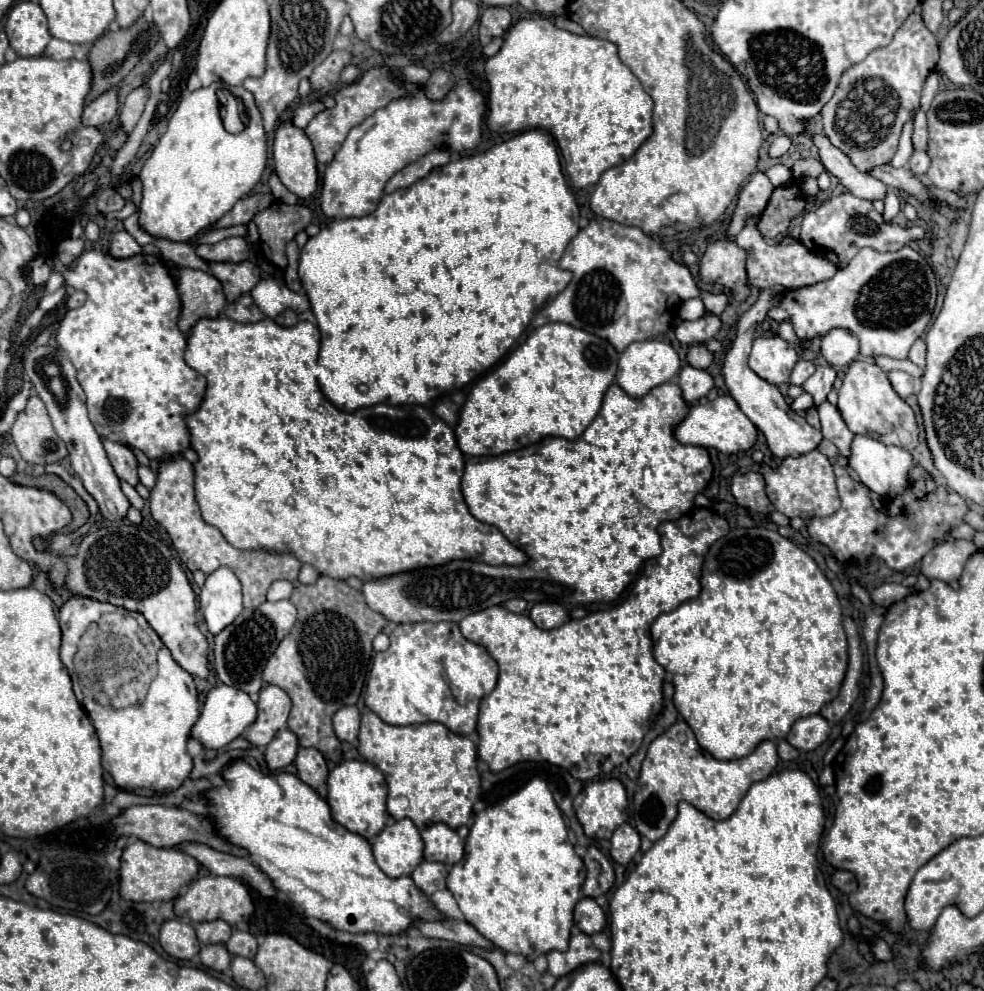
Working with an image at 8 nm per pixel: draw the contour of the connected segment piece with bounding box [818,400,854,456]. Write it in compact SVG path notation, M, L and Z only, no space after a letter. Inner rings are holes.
M826 400L826 402L822 402L818 406L818 412L820 412L820 422L822 422L822 428L820 428L822 430L822 436L828 438L830 442L834 442L844 456L850 456L850 442L852 442L854 434L844 424L838 408L832 406Z

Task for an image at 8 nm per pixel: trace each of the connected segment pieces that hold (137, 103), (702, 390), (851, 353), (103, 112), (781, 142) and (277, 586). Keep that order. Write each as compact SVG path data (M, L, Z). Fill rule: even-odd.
M140 86L138 90L132 90L122 106L122 112L120 112L120 126L124 132L132 132L138 118L142 116L144 112L144 104L148 100L148 88L146 86Z
M692 366L682 368L682 372L678 376L678 384L680 384L680 390L682 390L686 404L692 404L694 400L704 398L710 392L710 388L714 386L712 376L708 372L692 368Z
M834 328L820 340L820 354L830 366L846 368L858 358L858 338L844 328Z
M114 86L108 92L104 92L102 96L98 96L96 100L92 100L84 108L82 122L86 126L102 126L104 122L112 120L116 116L116 112L118 112L118 92L120 92L120 88Z
M778 136L769 147L769 154L773 158L778 158L785 154L791 147L792 142L788 136Z
M280 580L280 582L274 582L272 586L270 586L270 590L268 590L268 600L270 602L276 602L276 600L284 600L284 598L290 598L290 594L292 594L292 584L290 582L284 582L284 580Z

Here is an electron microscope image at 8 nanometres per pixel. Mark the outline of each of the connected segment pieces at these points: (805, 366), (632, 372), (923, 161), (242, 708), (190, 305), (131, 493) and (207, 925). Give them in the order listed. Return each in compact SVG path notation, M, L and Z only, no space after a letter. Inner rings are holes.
M798 360L794 370L792 370L792 376L790 376L790 384L796 384L796 386L802 386L812 374L814 374L814 364L808 362L808 360Z
M644 340L644 342L634 342L630 344L622 354L618 362L618 372L616 372L616 382L618 386L632 398L642 398L646 396L652 388L670 382L680 370L680 358L676 350L660 340Z
M914 150L912 156L910 156L910 166L922 176L926 174L926 170L930 167L930 158L926 152L920 152L920 150Z
M216 686L208 692L200 720L192 728L192 736L198 738L204 748L218 750L226 744L230 744L234 738L238 738L256 718L256 704L250 700L250 696L234 686Z
M166 262L166 266L176 280L176 290L182 302L178 328L188 336L198 318L216 318L224 310L226 296L222 292L222 284L210 272L176 266L172 262Z
M120 480L120 486L122 486L122 492L126 494L126 498L130 500L130 504L132 504L134 508L138 508L138 510L140 510L140 508L144 506L144 500L140 498L140 494L138 494L138 492L128 484L128 482L122 482L122 480Z
M222 920L198 922L198 924L194 924L194 928L196 928L196 936L202 944L224 944L232 934L232 926Z

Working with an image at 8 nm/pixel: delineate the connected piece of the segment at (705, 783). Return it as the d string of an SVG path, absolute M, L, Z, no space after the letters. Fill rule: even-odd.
M676 720L664 734L652 740L648 746L646 758L642 762L638 786L634 792L634 826L640 836L656 842L660 840L672 820L676 818L678 800L686 800L696 806L700 812L708 814L714 820L726 820L740 804L748 788L768 778L778 764L776 744L772 740L760 742L756 750L740 760L722 762L702 750L696 742L694 732L684 720Z

